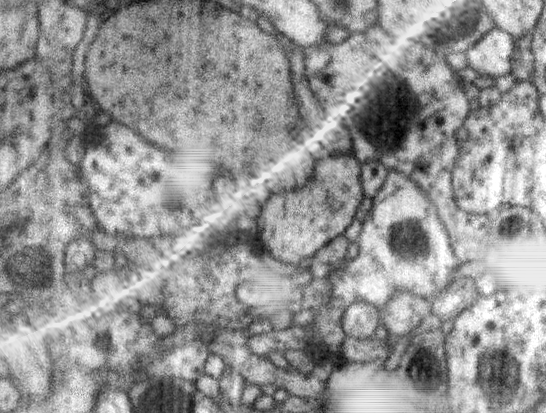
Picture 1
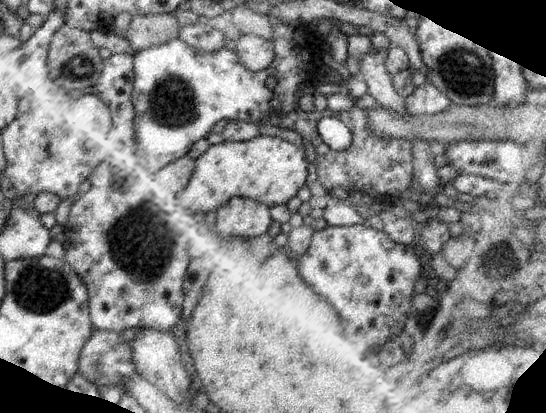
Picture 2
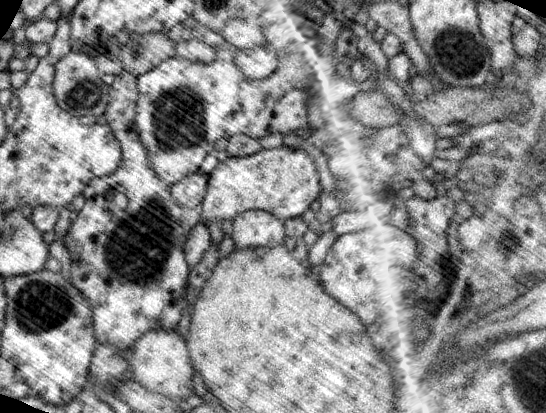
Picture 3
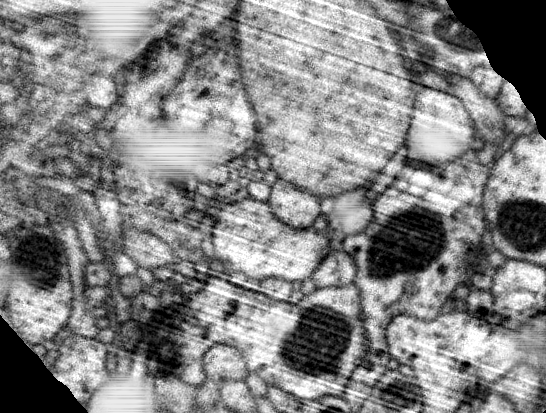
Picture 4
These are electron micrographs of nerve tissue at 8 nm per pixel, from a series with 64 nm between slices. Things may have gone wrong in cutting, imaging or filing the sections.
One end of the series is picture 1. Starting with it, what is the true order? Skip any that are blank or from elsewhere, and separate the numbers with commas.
1, 2, 3, 4

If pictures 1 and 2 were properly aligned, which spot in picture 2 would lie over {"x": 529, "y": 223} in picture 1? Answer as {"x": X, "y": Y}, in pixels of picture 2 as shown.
{"x": 55, "y": 65}

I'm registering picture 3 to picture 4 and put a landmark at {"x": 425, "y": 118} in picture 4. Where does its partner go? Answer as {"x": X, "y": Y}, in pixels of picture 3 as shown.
{"x": 175, "y": 359}

